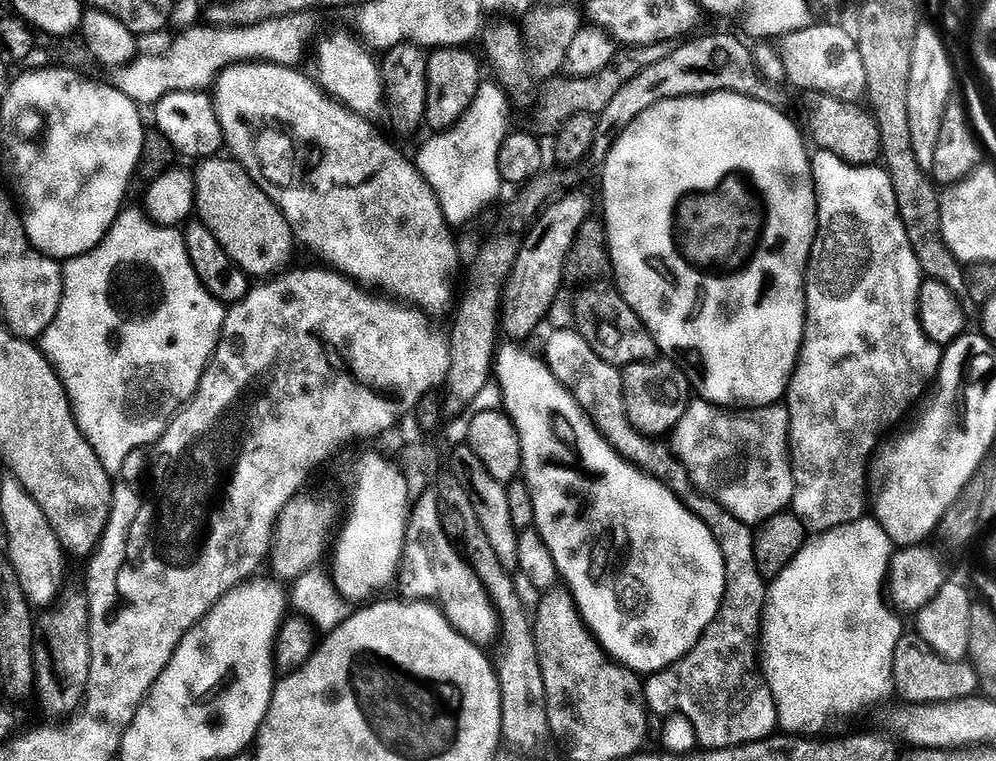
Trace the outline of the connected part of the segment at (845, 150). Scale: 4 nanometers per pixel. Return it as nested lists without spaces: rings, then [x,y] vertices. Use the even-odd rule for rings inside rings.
[[[808,94],[803,97],[804,99],[804,120],[806,123],[808,123],[808,132],[807,135],[810,137],[812,135],[812,140],[814,143],[816,143],[815,147],[819,149],[819,151],[822,152],[833,152],[834,154],[838,154],[838,158],[842,158],[845,160],[846,163],[848,164],[858,164],[861,166],[872,166],[877,163],[881,159],[881,154],[880,154],[880,131],[878,130],[878,126],[876,125],[876,118],[875,116],[869,114],[867,111],[864,112],[857,106],[855,103],[849,102],[847,99],[841,98],[839,96],[826,96],[823,94]]]

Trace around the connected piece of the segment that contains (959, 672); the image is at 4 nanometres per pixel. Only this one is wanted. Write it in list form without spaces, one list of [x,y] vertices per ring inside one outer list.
[[[919,638],[901,639],[896,648],[896,661],[892,667],[894,688],[901,692],[909,704],[941,704],[977,695],[980,679],[971,663],[950,661],[937,654],[926,641]]]

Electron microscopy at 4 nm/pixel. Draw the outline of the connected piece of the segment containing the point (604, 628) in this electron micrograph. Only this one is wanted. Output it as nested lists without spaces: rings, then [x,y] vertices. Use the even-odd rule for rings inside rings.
[[[604,450],[602,452],[602,486],[594,488],[592,506],[584,506],[584,508],[580,508],[580,506],[574,506],[574,508],[550,506],[550,504],[538,506],[538,510],[533,510],[534,527],[542,540],[546,542],[546,546],[554,558],[554,566],[563,587],[571,592],[580,611],[580,617],[596,635],[597,642],[613,660],[617,660],[630,671],[637,674],[651,674],[679,662],[696,645],[698,638],[702,638],[706,626],[710,626],[710,622],[714,622],[714,618],[722,606],[722,598],[726,590],[726,566],[722,558],[722,550],[718,546],[714,534],[710,534],[708,527],[689,508],[684,506],[682,501],[676,497],[675,492],[670,491],[661,480],[656,480],[655,477],[628,464],[621,456],[618,457],[618,470],[612,466],[612,462],[614,462],[614,458],[610,456],[610,450]]]

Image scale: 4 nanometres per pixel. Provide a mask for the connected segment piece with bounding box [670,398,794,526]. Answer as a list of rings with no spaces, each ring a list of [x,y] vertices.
[[[696,398],[689,403],[688,409],[682,418],[677,422],[676,427],[670,433],[670,441],[672,440],[671,455],[677,460],[688,458],[690,470],[688,472],[700,472],[702,468],[712,466],[718,458],[728,456],[730,452],[734,452],[736,448],[742,446],[742,450],[754,450],[754,470],[750,472],[752,476],[746,478],[746,488],[744,488],[744,496],[746,496],[746,508],[736,508],[736,512],[740,514],[740,520],[743,524],[749,526],[759,526],[765,524],[770,518],[774,518],[780,512],[785,511],[791,505],[794,498],[794,478],[792,477],[792,457],[788,454],[788,410],[783,403],[769,404],[766,408],[746,408],[743,410],[729,410],[720,407],[718,404],[710,404],[703,398]]]

